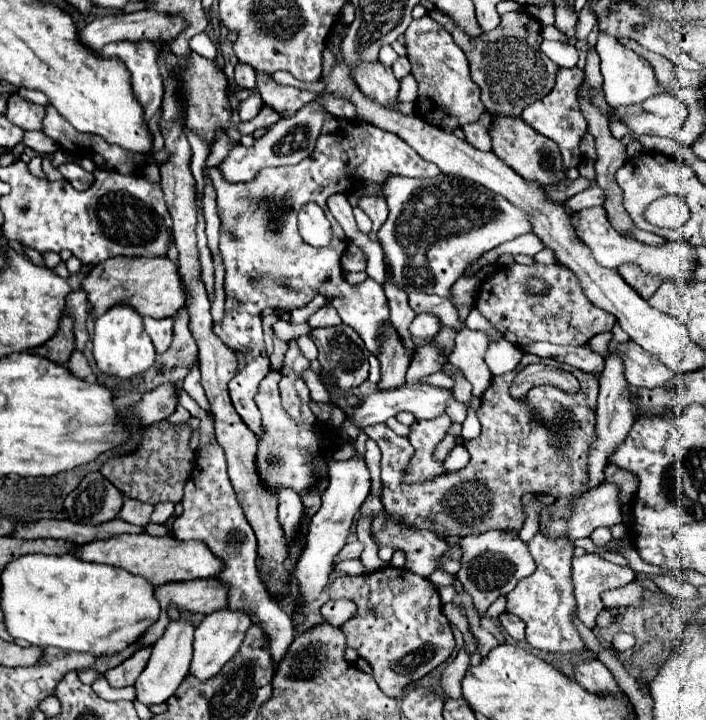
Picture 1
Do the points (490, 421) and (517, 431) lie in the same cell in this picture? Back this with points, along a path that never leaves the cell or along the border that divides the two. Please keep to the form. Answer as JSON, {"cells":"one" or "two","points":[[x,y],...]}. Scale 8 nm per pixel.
{"cells":"one","points":[[504,427]]}

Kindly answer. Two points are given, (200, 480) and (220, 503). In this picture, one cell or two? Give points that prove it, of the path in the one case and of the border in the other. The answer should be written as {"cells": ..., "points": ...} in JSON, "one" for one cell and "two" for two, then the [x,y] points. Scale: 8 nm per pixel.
{"cells":"one","points":[[213,495],[217,503]]}

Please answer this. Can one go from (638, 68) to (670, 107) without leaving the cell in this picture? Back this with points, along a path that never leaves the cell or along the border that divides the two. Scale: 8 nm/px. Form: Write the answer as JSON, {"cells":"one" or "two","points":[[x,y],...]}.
{"cells":"two","points":[[614,108],[641,103],[645,99],[662,94],[671,94],[676,99],[682,101]]}

